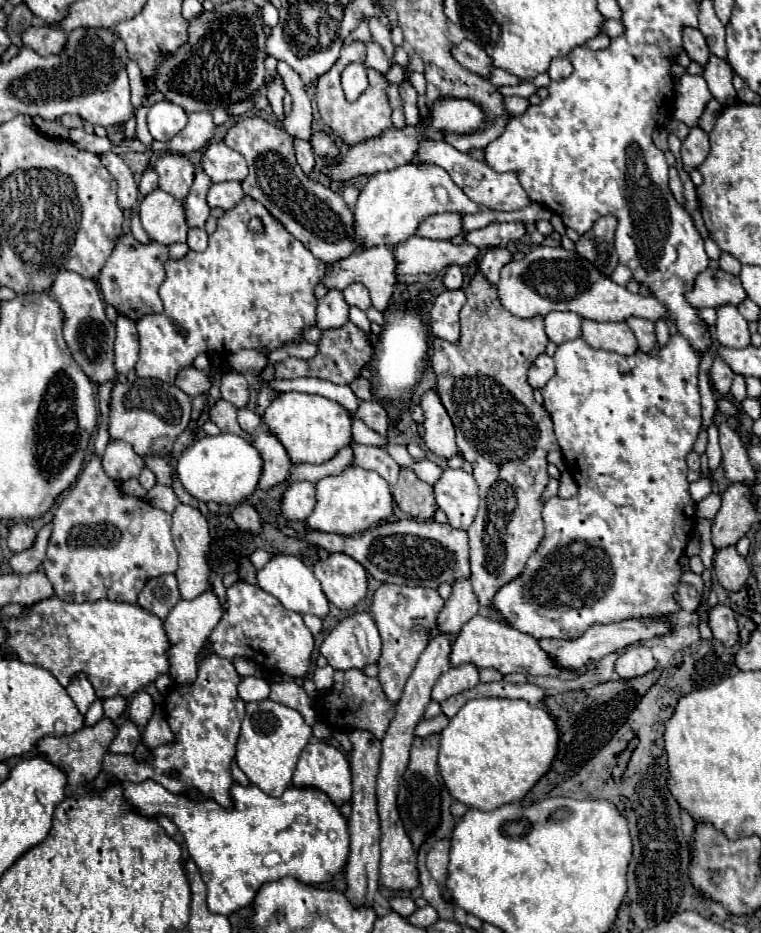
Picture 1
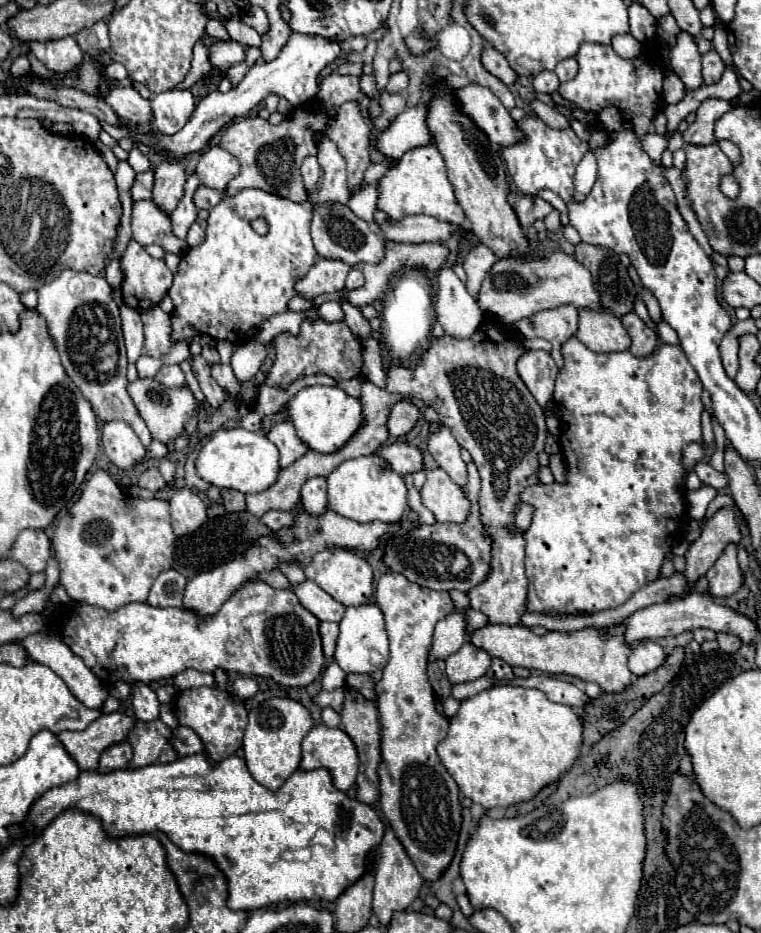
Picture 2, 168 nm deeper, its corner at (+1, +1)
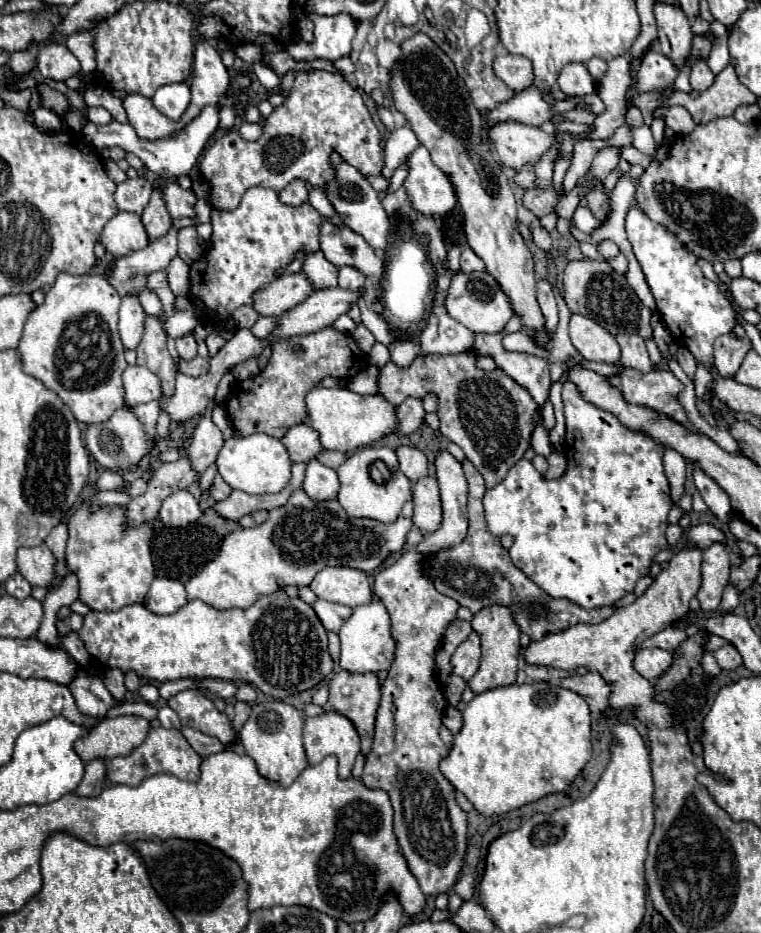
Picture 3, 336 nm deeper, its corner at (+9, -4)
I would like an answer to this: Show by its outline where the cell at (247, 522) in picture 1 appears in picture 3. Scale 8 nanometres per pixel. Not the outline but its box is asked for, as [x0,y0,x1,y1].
[209,475,231,501]

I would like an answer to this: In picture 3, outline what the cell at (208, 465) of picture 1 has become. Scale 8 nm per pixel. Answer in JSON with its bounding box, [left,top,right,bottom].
[215,433,291,495]

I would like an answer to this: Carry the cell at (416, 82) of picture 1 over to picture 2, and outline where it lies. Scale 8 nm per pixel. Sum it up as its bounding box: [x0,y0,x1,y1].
[387,70,407,92]

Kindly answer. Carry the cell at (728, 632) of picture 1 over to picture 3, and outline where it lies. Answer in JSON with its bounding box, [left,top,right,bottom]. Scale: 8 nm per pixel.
[713,645,741,669]

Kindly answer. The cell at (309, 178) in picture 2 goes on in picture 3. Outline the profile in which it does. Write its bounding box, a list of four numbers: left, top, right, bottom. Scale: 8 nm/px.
[279,179,307,205]

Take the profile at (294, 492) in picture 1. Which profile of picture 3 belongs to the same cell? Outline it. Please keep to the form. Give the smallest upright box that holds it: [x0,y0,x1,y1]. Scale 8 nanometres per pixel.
[303,459,339,501]

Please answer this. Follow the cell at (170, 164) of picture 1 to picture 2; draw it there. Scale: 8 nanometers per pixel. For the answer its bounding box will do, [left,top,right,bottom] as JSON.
[153,160,185,214]

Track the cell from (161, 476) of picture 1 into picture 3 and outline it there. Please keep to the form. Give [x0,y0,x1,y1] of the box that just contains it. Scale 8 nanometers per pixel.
[19,273,127,425]

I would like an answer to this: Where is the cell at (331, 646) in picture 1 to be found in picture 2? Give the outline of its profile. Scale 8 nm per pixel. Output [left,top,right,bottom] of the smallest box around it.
[335,602,389,674]

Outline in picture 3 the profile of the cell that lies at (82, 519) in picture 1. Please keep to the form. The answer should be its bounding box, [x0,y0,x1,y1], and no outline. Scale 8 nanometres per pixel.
[67,499,163,611]

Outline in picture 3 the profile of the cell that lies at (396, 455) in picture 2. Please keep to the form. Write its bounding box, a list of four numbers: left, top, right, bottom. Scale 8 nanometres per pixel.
[395,447,427,481]

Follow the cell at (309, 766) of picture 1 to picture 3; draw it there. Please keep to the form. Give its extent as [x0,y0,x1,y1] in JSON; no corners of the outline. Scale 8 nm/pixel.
[303,711,359,779]

